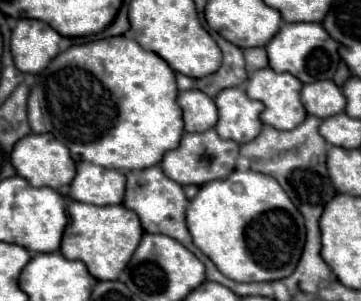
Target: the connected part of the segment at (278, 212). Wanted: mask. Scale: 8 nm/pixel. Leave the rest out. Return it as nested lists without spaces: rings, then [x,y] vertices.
[[[232,171],[226,179],[216,179],[198,189],[198,195],[188,203],[186,225],[194,245],[228,277],[240,283],[248,281],[278,281],[288,277],[304,247],[304,219],[284,193],[280,183],[256,171]]]

